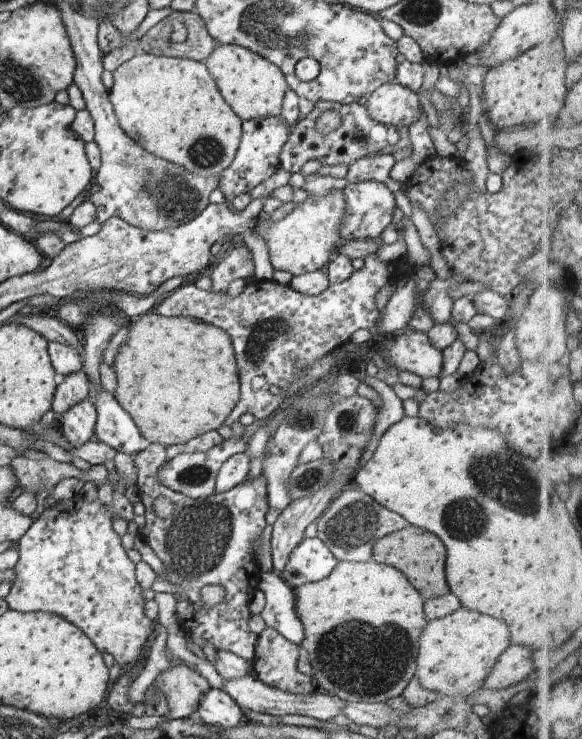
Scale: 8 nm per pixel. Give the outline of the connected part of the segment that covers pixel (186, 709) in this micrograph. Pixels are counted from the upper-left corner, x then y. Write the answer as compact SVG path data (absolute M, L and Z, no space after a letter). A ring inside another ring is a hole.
M186 664L162 671L153 684L168 700L168 714L162 716L165 723L193 716L200 704L200 696L211 688L206 678Z

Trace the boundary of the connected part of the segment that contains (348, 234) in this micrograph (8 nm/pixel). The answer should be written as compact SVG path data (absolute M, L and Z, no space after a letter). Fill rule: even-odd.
M383 182L348 183L343 191L344 202L346 202L342 224L340 224L340 236L343 240L379 240L382 231L389 224L395 223L399 212L394 194Z

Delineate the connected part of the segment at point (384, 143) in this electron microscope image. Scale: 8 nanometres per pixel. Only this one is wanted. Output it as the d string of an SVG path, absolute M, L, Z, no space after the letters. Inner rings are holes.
M318 101L314 103L313 110L305 117L299 120L289 131L288 140L282 146L280 153L280 166L286 172L300 173L302 166L308 160L318 160L320 164L334 166L336 164L351 165L354 161L364 157L373 157L384 148L394 146L394 144L401 145L399 127L382 124L370 118L366 106L359 104L359 102L352 102L350 104L340 104L340 102L326 102ZM324 110L336 110L342 118L342 124L332 130L330 134L320 134L316 132L316 120L320 118L320 114Z

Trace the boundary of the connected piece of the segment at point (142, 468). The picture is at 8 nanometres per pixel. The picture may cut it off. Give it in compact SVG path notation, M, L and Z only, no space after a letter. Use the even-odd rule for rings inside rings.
M149 443L143 451L136 453L136 458L134 458L134 464L138 468L136 485L139 488L139 500L145 506L143 515L146 518L146 524L140 530L140 536L145 539L164 564L166 574L164 574L163 580L182 586L182 590L174 595L176 599L175 616L179 619L184 633L192 638L192 642L202 649L206 645L210 645L215 651L230 650L244 660L254 660L258 636L250 630L249 620L252 615L248 606L254 598L254 592L258 589L261 577L260 566L254 552L254 543L267 525L265 515L269 504L266 478L260 475L256 480L246 479L246 482L234 486L228 492L215 493L208 498L193 499L184 496L181 492L172 492L172 489L170 490L158 482L158 470L184 450L190 450L190 448L182 448L182 445L164 446L163 444ZM160 496L172 500L174 512L168 518L160 518L154 512L154 500ZM206 584L220 585L224 588L224 600L212 608L204 606L200 596L200 590Z

